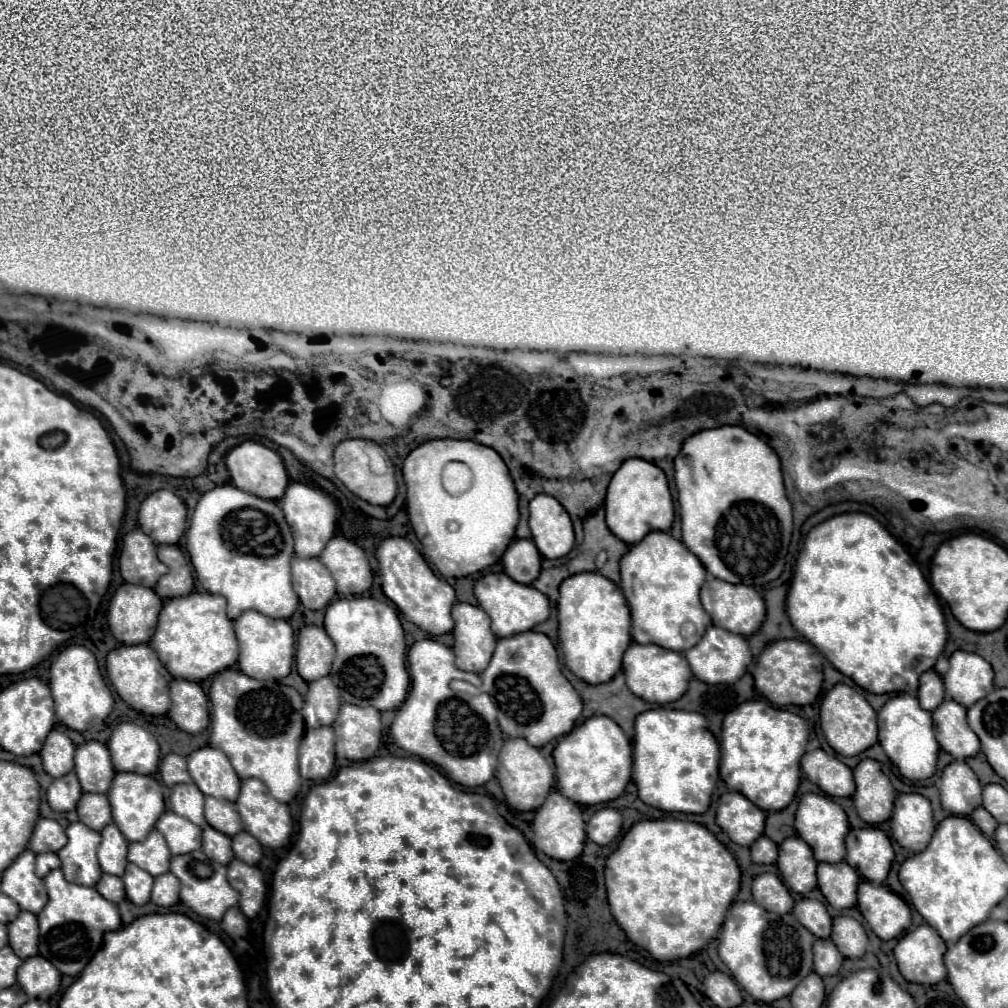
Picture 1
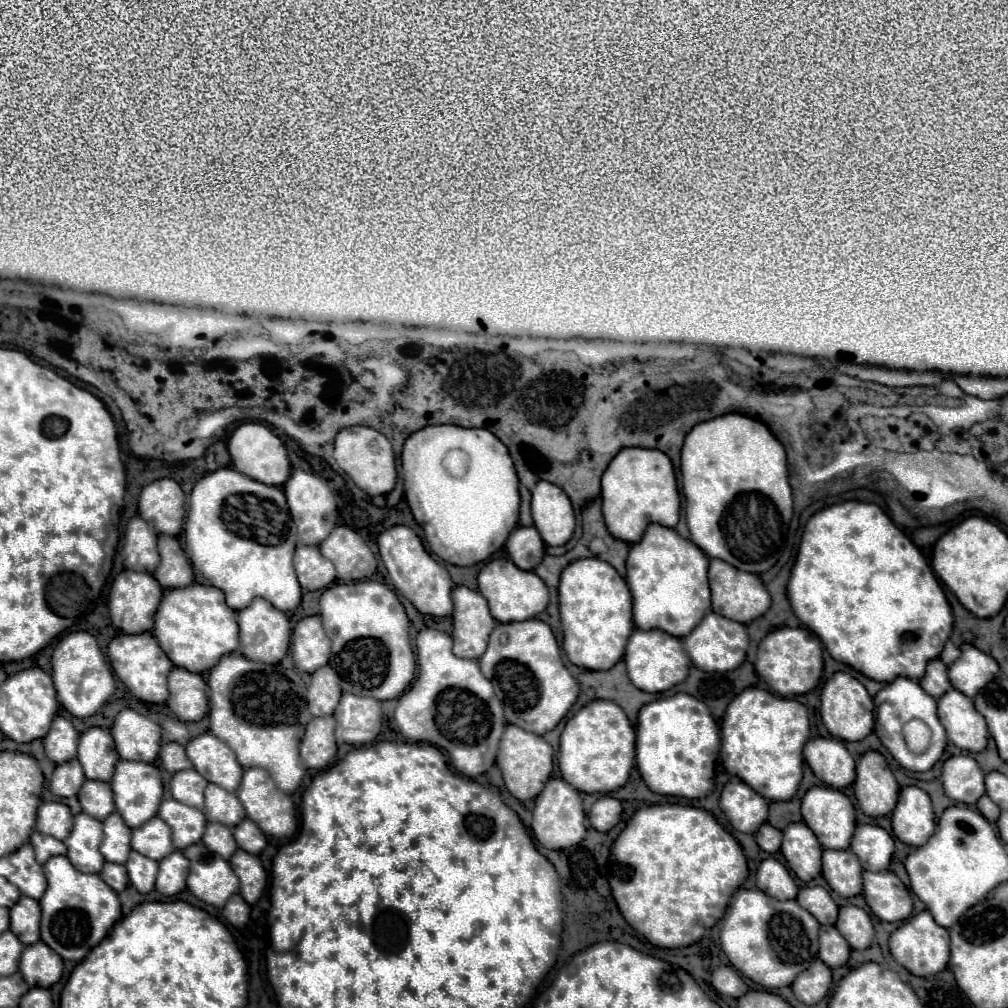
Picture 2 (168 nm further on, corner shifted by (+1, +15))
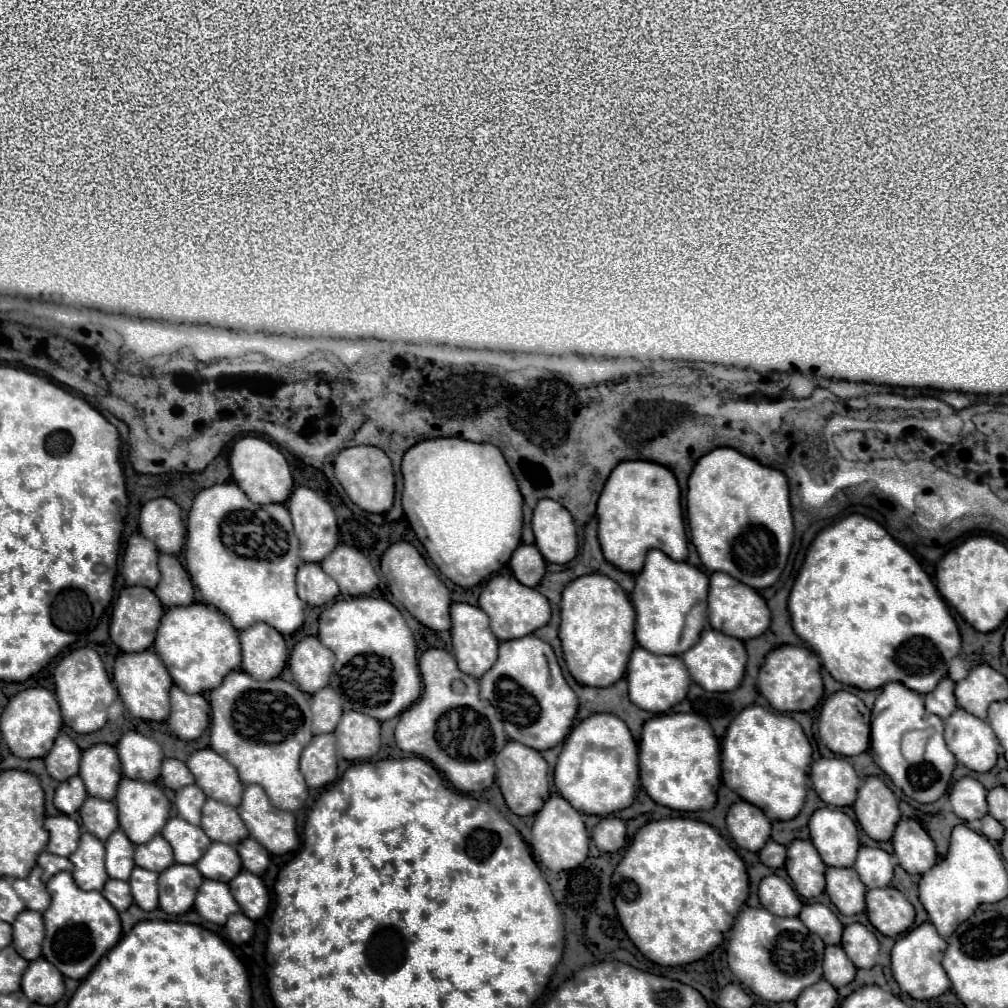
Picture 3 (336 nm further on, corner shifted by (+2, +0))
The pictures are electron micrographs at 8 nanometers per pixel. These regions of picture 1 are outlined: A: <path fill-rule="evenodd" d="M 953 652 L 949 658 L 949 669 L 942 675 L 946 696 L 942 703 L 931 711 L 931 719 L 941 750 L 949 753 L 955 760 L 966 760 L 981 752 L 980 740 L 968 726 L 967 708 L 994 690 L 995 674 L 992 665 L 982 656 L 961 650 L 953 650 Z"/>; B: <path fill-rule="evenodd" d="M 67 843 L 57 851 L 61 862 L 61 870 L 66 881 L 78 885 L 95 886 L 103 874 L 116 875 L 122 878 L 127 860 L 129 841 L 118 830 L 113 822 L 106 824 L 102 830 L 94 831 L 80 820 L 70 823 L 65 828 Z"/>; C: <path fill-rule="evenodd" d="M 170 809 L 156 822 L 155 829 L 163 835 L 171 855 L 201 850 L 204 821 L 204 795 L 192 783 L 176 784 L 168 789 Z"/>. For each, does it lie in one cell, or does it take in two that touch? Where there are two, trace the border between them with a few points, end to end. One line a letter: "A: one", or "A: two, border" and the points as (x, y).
A: two, border (946, 696), (957, 701), (967, 707)
B: two, border (100, 832), (100, 842), (96, 855), (99, 867), (103, 873)
C: two, border (171, 811), (187, 818), (201, 828)

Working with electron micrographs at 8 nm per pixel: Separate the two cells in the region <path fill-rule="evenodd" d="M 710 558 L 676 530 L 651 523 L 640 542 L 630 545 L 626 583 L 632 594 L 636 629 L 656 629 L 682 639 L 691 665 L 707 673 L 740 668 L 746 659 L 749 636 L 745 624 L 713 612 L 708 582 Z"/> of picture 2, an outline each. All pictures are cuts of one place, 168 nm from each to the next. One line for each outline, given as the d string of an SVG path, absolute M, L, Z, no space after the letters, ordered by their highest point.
M651 523L640 542L630 545L626 583L632 594L636 629L656 629L679 639L688 636L712 609L708 568L710 558L676 530Z
M710 610L703 616L700 624L688 636L682 638L682 645L688 653L691 665L697 669L707 673L725 673L744 664L749 640L745 624Z

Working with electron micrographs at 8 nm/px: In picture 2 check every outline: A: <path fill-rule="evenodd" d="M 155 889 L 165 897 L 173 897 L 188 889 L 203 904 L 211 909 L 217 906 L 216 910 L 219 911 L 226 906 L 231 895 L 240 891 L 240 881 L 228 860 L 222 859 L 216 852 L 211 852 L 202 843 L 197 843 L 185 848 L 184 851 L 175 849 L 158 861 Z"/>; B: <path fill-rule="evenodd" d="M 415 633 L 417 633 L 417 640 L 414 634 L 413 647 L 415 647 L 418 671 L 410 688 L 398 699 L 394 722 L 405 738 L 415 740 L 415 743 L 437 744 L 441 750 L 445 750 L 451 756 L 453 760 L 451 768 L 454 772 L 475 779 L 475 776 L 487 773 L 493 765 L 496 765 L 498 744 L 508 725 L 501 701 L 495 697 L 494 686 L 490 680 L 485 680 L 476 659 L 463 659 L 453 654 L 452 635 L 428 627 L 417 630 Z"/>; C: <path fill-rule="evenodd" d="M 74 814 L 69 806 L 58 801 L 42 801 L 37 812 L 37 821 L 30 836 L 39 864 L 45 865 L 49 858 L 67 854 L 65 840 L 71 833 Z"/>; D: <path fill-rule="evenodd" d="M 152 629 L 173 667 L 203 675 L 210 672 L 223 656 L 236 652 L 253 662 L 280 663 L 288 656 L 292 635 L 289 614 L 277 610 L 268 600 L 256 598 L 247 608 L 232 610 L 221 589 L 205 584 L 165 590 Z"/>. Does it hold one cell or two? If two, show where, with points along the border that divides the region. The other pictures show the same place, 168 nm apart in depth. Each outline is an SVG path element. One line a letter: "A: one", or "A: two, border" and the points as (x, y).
A: two, border (184, 851), (183, 854), (190, 864), (185, 881), (187, 888)
B: one
C: two, border (34, 831), (52, 835), (61, 841)
D: two, border (238, 611), (237, 638), (239, 651)

